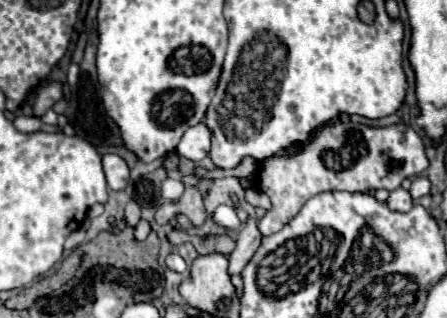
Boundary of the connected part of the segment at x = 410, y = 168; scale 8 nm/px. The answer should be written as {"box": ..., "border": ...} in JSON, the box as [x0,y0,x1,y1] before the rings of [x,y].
{"box":[259,120,429,236],"border":[[[333,120],[315,130],[313,138],[287,156],[273,156],[261,164],[259,188],[271,198],[271,210],[259,220],[263,236],[279,232],[303,204],[319,192],[375,192],[379,188],[395,190],[405,178],[419,176],[429,168],[421,136],[405,124],[387,128],[365,128],[351,120]]]}

